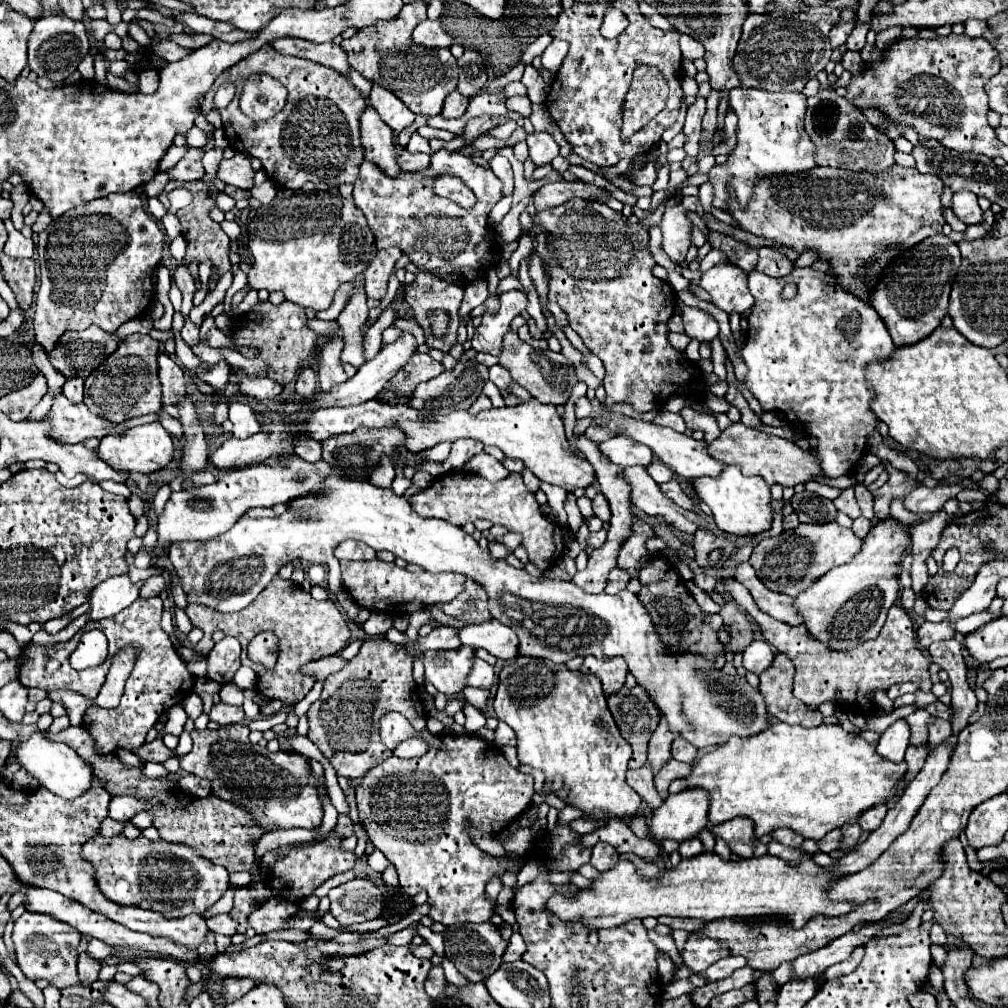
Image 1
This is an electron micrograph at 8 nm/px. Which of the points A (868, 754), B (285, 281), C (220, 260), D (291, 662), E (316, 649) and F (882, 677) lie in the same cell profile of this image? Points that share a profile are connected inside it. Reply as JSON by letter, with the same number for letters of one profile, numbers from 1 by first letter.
{"A":1,"B":2,"C":3,"D":4,"E":4,"F":5}

